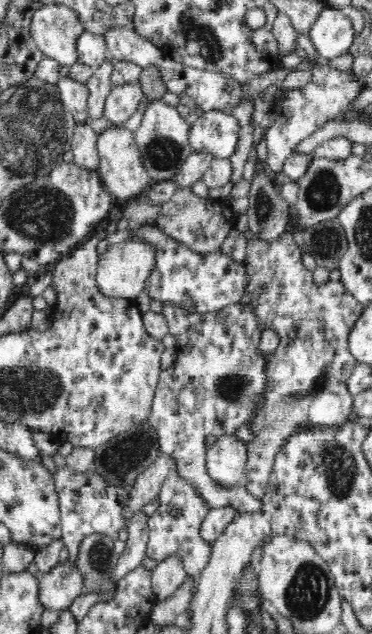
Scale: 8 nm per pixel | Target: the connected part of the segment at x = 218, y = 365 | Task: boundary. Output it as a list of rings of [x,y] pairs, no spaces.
[[[240,302],[231,304],[217,313],[199,315],[177,308],[174,304],[163,304],[164,318],[167,320],[168,332],[176,338],[176,358],[172,366],[162,370],[158,388],[148,417],[148,424],[157,429],[159,450],[176,464],[173,476],[179,476],[178,481],[187,481],[196,494],[204,500],[209,509],[231,507],[237,513],[261,511],[259,498],[251,496],[243,485],[235,486],[232,490],[219,487],[208,475],[206,469],[207,436],[217,438],[225,434],[234,434],[246,418],[251,416],[251,404],[260,399],[264,390],[266,378],[263,372],[265,363],[272,353],[263,355],[259,351],[261,332],[251,307],[245,307]]]

